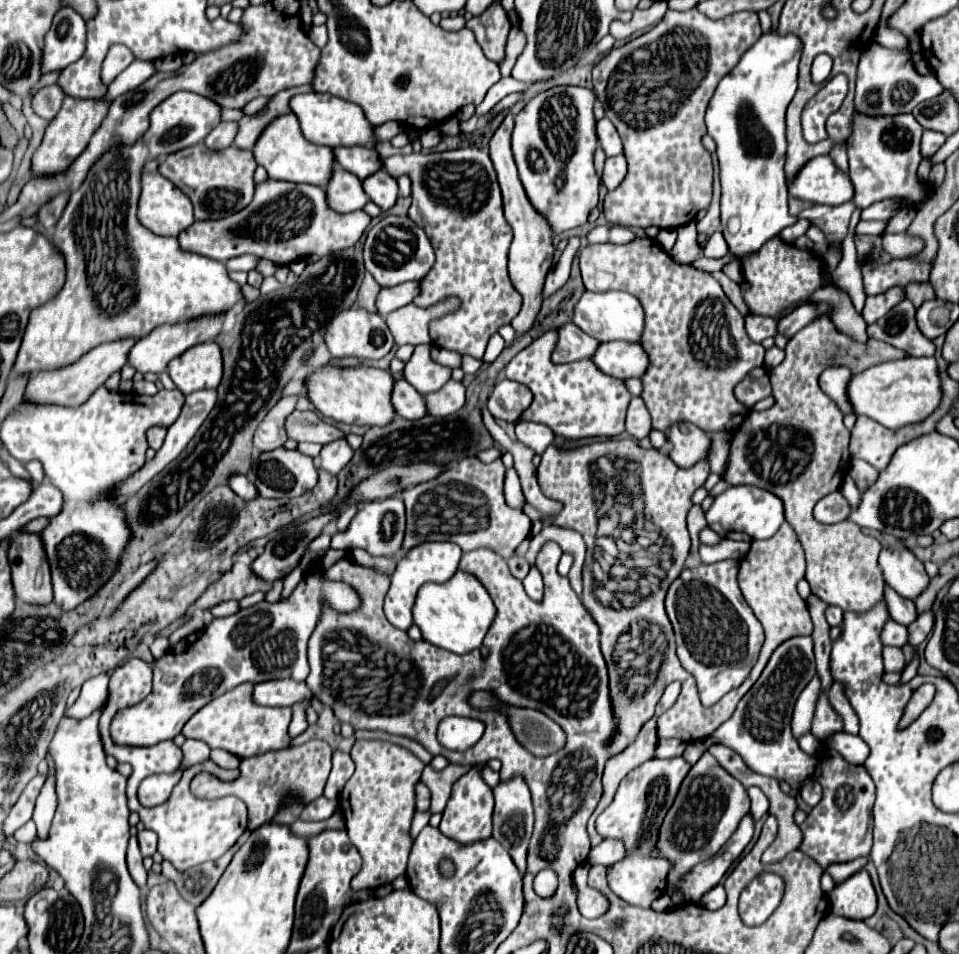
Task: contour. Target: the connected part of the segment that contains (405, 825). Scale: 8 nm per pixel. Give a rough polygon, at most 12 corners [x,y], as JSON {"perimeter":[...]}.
{"perimeter":[[357,740],[339,804],[363,858],[357,892],[405,874],[415,784],[407,748]]}

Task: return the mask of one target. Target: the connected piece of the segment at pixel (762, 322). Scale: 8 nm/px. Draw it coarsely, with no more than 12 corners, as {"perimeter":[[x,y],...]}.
{"perimeter":[[747,314],[753,342],[777,334],[777,318]]}

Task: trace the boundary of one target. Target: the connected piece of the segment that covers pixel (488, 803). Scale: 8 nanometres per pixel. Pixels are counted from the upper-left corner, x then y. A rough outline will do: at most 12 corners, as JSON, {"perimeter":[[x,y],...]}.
{"perimeter":[[475,766],[453,784],[439,830],[457,844],[491,836],[493,792]]}

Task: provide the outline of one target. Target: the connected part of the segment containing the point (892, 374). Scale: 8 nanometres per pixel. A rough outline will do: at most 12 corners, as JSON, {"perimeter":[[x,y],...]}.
{"perimeter":[[935,358],[853,374],[855,414],[887,428],[927,418],[941,400]]}

